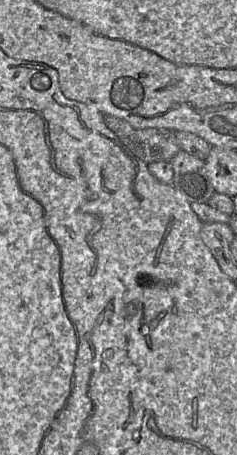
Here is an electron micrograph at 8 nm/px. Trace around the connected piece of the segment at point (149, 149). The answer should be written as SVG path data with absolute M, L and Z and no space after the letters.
M103 114L106 126L137 158L148 163L170 162L181 150L173 131L166 128L137 129L127 121Z

